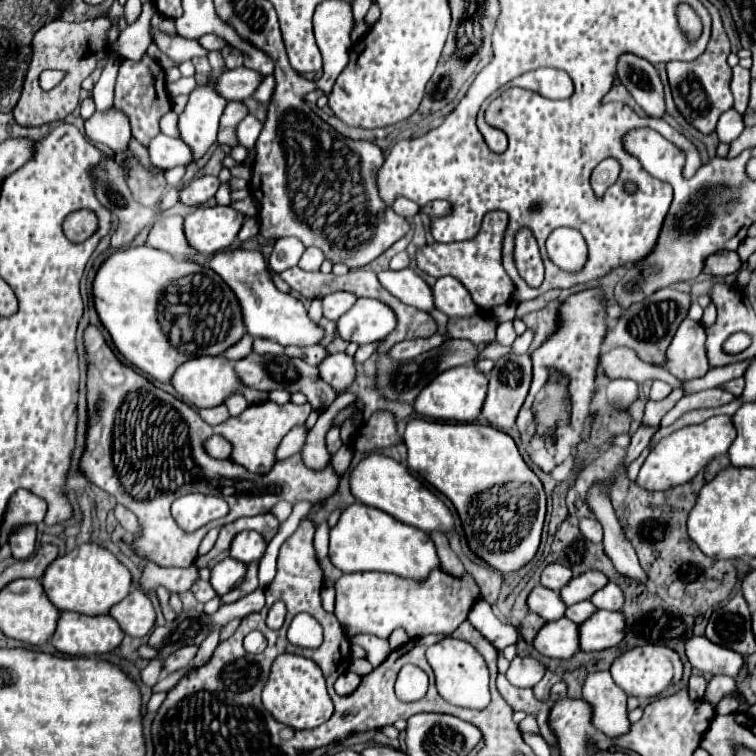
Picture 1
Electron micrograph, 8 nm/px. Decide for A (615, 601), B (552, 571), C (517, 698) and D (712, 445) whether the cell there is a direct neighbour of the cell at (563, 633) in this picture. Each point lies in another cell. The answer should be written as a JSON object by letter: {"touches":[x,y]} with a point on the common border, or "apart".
{"A":"apart","B":"apart","C":"apart","D":"apart"}

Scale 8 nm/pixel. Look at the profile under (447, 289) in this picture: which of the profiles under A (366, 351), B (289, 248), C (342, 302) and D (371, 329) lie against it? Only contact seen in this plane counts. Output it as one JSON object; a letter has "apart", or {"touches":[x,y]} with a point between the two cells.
{"A":"apart","B":"apart","C":"apart","D":"apart"}

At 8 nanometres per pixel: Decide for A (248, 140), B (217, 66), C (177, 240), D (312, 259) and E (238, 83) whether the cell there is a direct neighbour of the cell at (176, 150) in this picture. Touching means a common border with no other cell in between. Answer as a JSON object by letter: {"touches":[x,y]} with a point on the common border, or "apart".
{"A":"apart","B":{"touches":[188,146]},"C":"apart","D":"apart","E":"apart"}

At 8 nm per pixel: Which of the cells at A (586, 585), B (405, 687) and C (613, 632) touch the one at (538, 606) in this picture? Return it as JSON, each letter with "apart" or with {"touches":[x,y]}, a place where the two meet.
{"A":{"touches":[562,599]},"B":"apart","C":"apart"}

